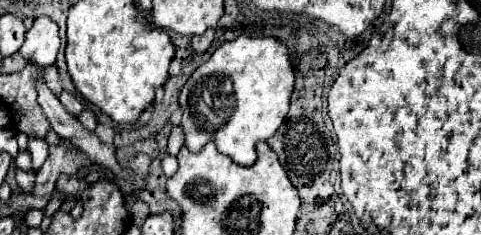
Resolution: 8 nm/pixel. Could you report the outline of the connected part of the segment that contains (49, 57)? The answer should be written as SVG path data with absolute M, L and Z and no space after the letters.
M38 17L26 33L26 41L20 49L22 57L38 63L40 67L48 67L56 63L56 53L60 49L58 25L48 17Z

